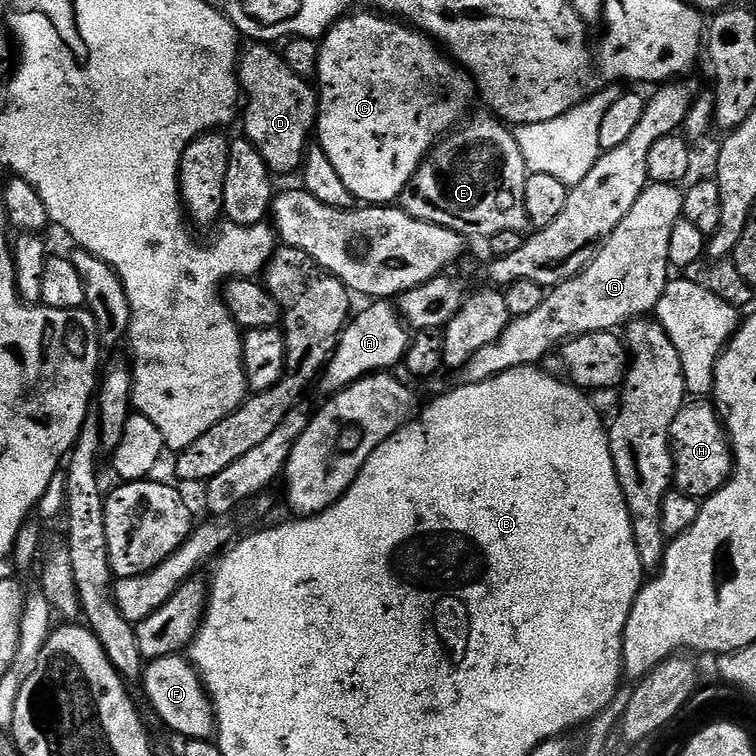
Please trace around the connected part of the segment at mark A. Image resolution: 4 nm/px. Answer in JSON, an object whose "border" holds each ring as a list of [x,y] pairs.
{"border":[[[376,298],[368,304],[360,313],[353,315],[345,325],[343,332],[336,342],[336,348],[328,358],[328,363],[322,369],[318,385],[324,394],[335,394],[344,388],[349,388],[351,384],[361,379],[363,376],[370,376],[374,372],[388,372],[395,366],[403,365],[404,356],[408,353],[410,343],[410,332],[406,327],[395,303],[384,298]]]}

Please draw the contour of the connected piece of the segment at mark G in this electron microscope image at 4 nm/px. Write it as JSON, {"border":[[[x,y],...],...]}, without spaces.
{"border":[[[649,183],[648,187],[645,188],[644,193],[638,198],[638,202],[634,202],[634,206],[630,206],[630,214],[626,214],[626,218],[622,218],[622,222],[618,222],[618,226],[609,234],[607,240],[603,241],[599,245],[596,257],[583,268],[574,278],[570,278],[566,282],[562,282],[556,288],[551,289],[545,295],[542,306],[538,306],[538,310],[533,310],[531,314],[525,316],[518,316],[509,319],[506,330],[502,330],[502,334],[498,339],[490,346],[484,346],[482,350],[478,350],[478,354],[474,354],[474,358],[470,358],[470,362],[464,365],[462,369],[463,379],[469,384],[477,384],[483,380],[489,380],[492,376],[502,374],[506,370],[511,368],[527,368],[529,366],[536,366],[541,363],[540,359],[551,350],[552,347],[555,349],[557,346],[563,345],[569,340],[573,340],[576,336],[582,334],[590,334],[591,332],[610,332],[619,329],[621,326],[627,325],[628,321],[637,318],[647,317],[649,314],[655,313],[658,302],[662,298],[662,294],[666,290],[670,279],[670,265],[668,259],[670,258],[670,230],[674,230],[674,226],[684,215],[684,194],[679,187],[670,184],[654,184]]]}

